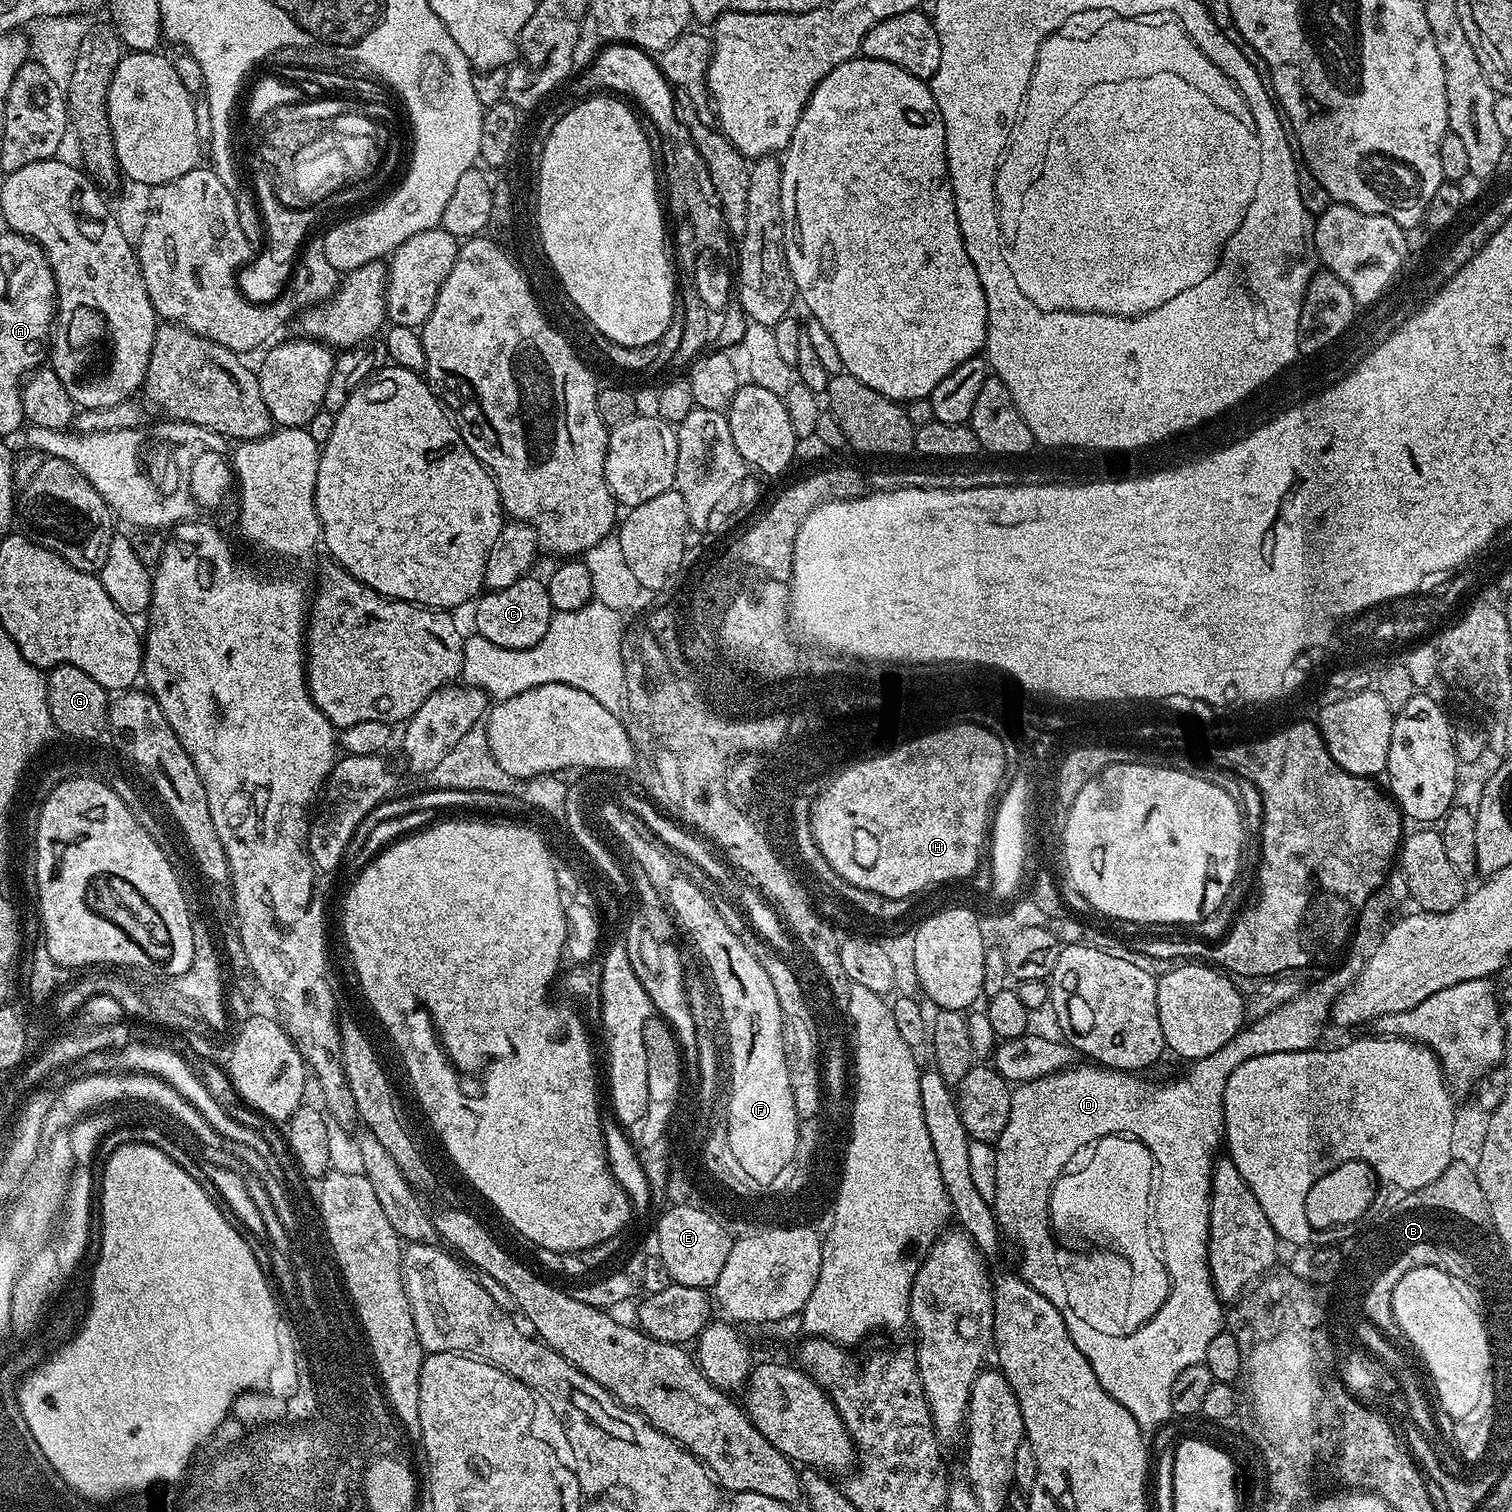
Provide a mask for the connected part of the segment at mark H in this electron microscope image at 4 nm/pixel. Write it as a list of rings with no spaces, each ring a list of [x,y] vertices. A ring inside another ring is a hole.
[[[956,729],[956,732],[940,733],[938,736],[920,740],[919,743],[911,744],[911,747],[892,752],[891,755],[875,762],[860,764],[851,772],[844,772],[840,780],[831,783],[823,789],[822,794],[816,796],[812,810],[811,839],[816,842],[820,851],[834,850],[834,856],[846,856],[846,866],[862,866],[856,870],[858,874],[852,874],[852,878],[845,879],[846,882],[867,892],[877,892],[887,900],[904,902],[907,901],[907,896],[912,896],[915,892],[930,887],[931,884],[944,884],[947,880],[965,879],[964,881],[967,881],[977,871],[976,863],[979,862],[980,855],[983,857],[986,852],[986,841],[990,836],[990,817],[993,815],[994,801],[997,799],[993,789],[996,787],[997,780],[1006,776],[1004,757],[1006,757],[1004,746],[997,744],[992,736],[987,736],[977,729]]]

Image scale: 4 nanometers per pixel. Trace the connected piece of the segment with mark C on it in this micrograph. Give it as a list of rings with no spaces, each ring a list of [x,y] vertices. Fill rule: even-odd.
[[[532,574],[524,576],[518,582],[514,582],[514,586],[506,586],[506,590],[485,591],[475,601],[475,631],[479,636],[494,642],[494,646],[514,650],[522,650],[542,642],[552,621],[554,609],[550,602],[547,583],[543,579],[535,580],[534,577]]]

